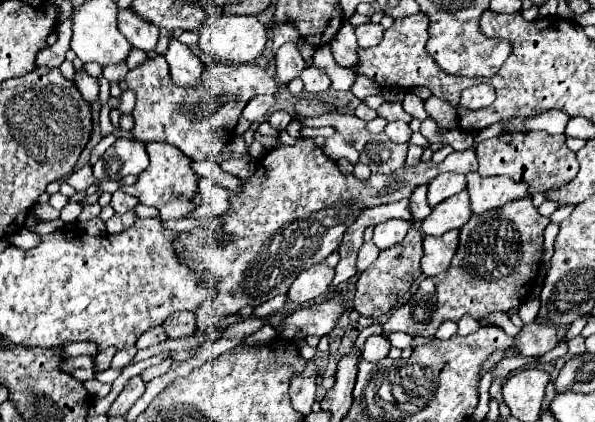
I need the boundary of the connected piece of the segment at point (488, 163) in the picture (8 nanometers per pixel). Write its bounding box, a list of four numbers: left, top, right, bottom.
[477,132,577,194]

